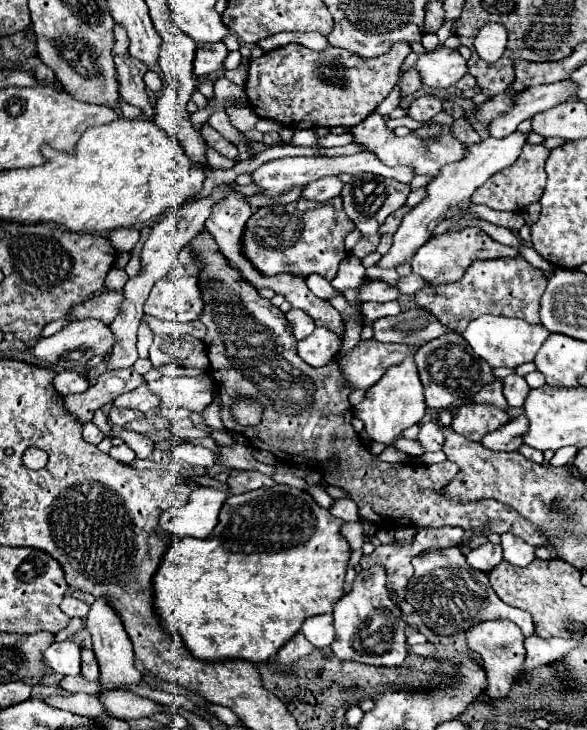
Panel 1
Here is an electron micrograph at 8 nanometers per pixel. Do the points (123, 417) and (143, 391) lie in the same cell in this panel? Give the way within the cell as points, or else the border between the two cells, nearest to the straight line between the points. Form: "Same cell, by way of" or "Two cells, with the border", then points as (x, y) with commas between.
Two cells, with the border (114, 407), (117, 407), (118, 409), (130, 408), (133, 410), (140, 410), (145, 412)

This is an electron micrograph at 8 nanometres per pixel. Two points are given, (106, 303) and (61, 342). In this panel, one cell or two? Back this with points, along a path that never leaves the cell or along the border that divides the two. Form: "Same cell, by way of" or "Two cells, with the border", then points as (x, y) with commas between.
Two cells, with the border (73, 320), (97, 319), (103, 321), (105, 324), (110, 325)

